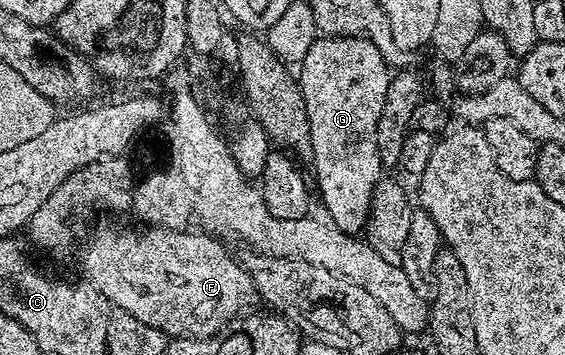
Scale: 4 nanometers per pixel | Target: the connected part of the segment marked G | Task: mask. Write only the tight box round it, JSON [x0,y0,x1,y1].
[298,36,390,235]

